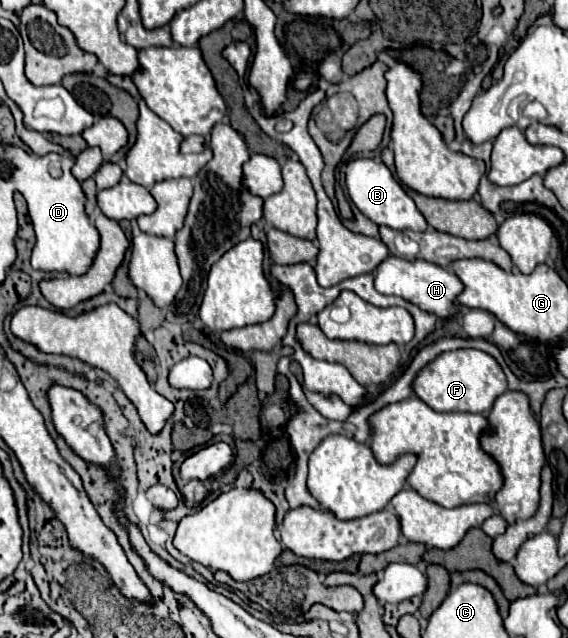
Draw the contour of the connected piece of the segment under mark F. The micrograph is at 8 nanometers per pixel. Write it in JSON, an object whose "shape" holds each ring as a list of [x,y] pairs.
{"shape":[[[453,350],[427,364],[413,382],[413,392],[437,412],[487,414],[493,402],[507,390],[507,380],[493,356],[481,350]]]}

